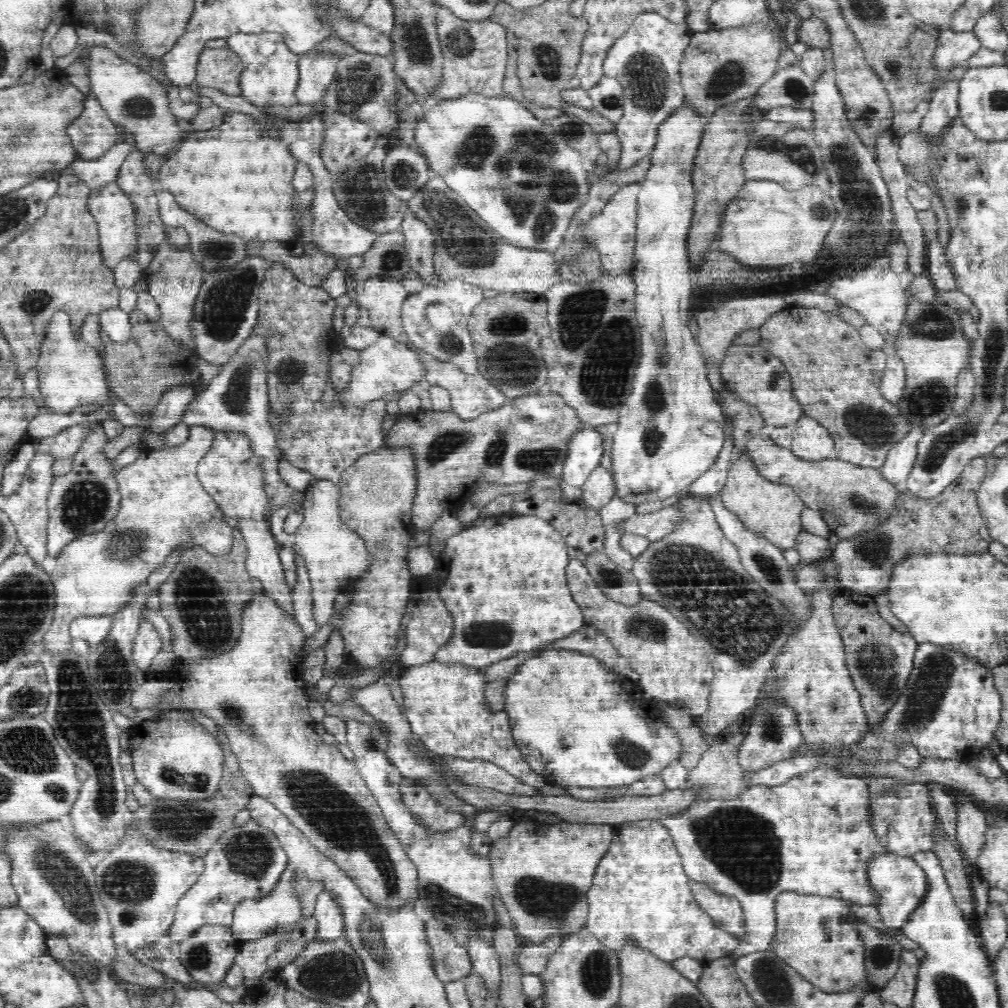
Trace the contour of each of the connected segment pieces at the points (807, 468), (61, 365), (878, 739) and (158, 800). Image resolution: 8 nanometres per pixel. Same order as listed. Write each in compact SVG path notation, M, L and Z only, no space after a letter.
M724 383L724 388L720 388L716 396L717 403L721 405L724 414L729 419L729 424L731 424L731 444L733 444L733 450L729 468L734 466L734 462L738 458L745 456L759 476L774 483L791 486L800 495L806 507L820 511L824 515L824 519L830 522L830 529L832 529L834 534L838 534L838 538L851 537L862 529L873 527L878 521L883 521L891 511L898 487L888 484L879 474L879 468L863 467L838 460L837 458L806 460L806 458L796 456L791 447L778 445L776 441L772 440L768 433L769 426L760 414L760 410L743 400L732 387L728 387Z
M66 310L50 313L44 340L39 345L35 368L38 375L38 398L32 396L32 403L41 411L70 413L77 407L98 403L108 408L108 384L105 379L101 350L83 340L73 328Z
M919 643L904 694L888 712L886 722L880 724L876 732L868 731L868 736L864 736L857 754L876 758L876 750L879 750L883 762L896 760L896 745L914 742L921 756L967 763L995 740L1000 711L1001 698L989 669L950 647Z
M226 750L225 772L219 789L205 799L180 799L155 797L152 802L142 804L132 813L132 820L125 826L125 832L137 832L146 842L156 848L203 857L212 845L230 827L235 825L236 813L245 809L252 788L247 784L238 761L230 750Z

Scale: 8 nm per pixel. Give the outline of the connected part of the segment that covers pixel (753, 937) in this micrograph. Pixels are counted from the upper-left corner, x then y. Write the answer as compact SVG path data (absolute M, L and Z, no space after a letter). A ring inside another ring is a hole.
M810 770L804 775L792 776L790 780L782 782L782 784L774 784L774 786L759 784L759 782L749 782L731 799L710 797L698 800L683 811L668 815L658 821L670 833L677 848L677 853L681 856L685 874L689 878L699 882L706 882L713 886L715 890L735 896L740 901L743 908L743 933L739 938L737 947L728 956L735 960L739 956L767 949L775 927L774 901L779 892L792 890L807 895L837 896L842 897L844 900L849 900L853 904L858 904L858 906L870 906L875 903L875 898L873 898L870 887L868 887L868 881L866 881L865 862L872 853L884 851L884 848L878 842L868 823L868 788L868 781L864 778L840 775L836 771Z

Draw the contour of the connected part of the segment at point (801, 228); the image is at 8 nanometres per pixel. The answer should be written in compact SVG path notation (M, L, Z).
M747 180L738 192L738 198L730 202L724 214L721 227L722 238L712 246L734 253L743 264L786 264L798 258L810 258L821 248L830 220L834 220L833 202L826 196L822 187L805 184L798 190L788 190L779 182L773 180Z

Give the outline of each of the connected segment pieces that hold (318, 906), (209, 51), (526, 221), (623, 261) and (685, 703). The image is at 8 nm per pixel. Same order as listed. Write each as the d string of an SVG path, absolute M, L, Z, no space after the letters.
M320 893L315 898L311 914L315 918L315 942L334 942L342 937L342 923L339 910L327 894Z
M206 46L200 59L194 82L199 88L218 90L228 96L242 96L242 87L240 87L241 75L249 70L249 64L245 64L242 57L232 47L208 48Z
M466 93L458 97L437 100L434 105L424 109L414 124L414 144L414 149L426 159L430 173L440 175L444 182L460 195L468 203L468 206L474 209L504 241L520 248L548 252L558 260L558 252L560 248L563 248L571 220L575 216L575 212L587 200L590 186L586 180L585 170L582 169L582 157L572 148L568 148L566 142L558 134L554 134L551 124L538 122L534 114L512 96L487 97L480 93Z
M640 183L624 186L596 216L588 220L588 226L586 226L588 239L596 243L596 248L600 253L601 265L613 276L618 276L633 266L637 241L637 198L640 188Z
M571 558L568 561L565 577L574 601L585 616L585 624L606 633L614 648L639 675L642 697L674 701L694 716L706 710L709 684L713 679L711 662L702 654L705 646L700 646L680 622L676 622L662 606L646 598L635 606L624 606L610 600L597 587L594 577L581 560Z

